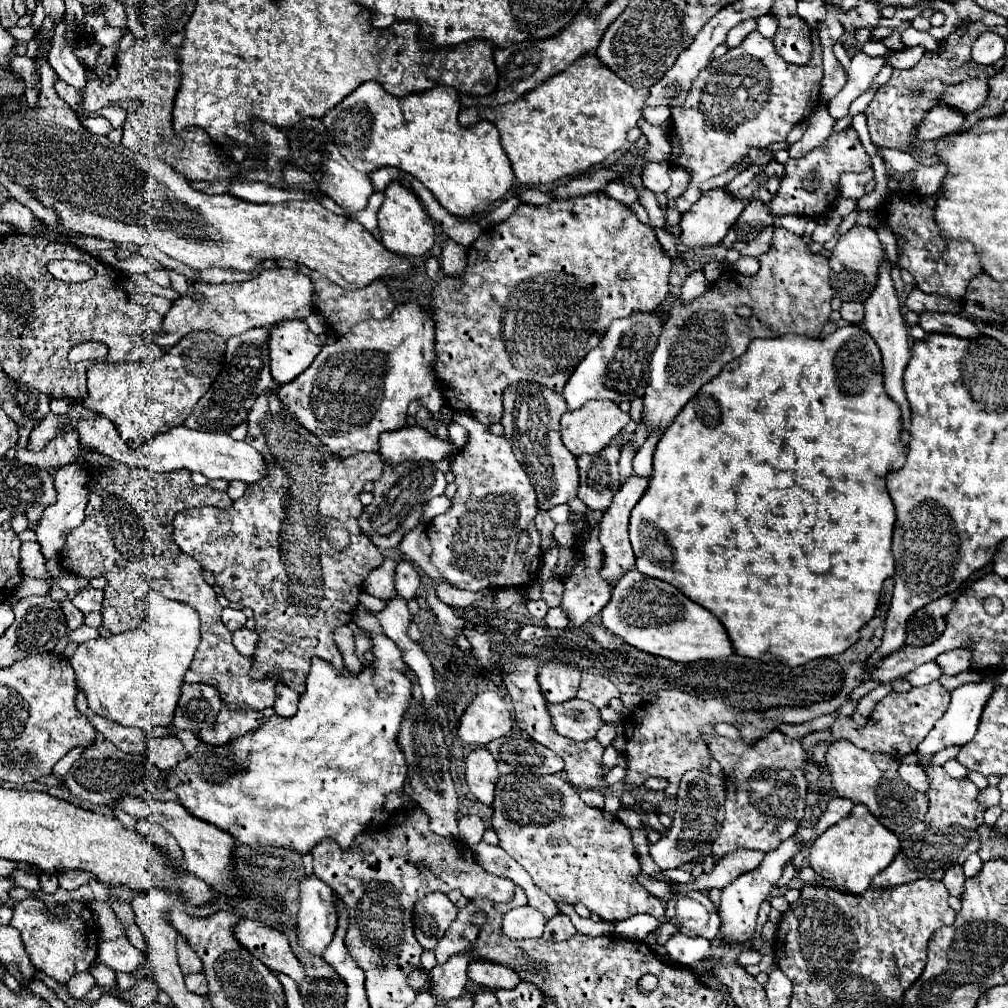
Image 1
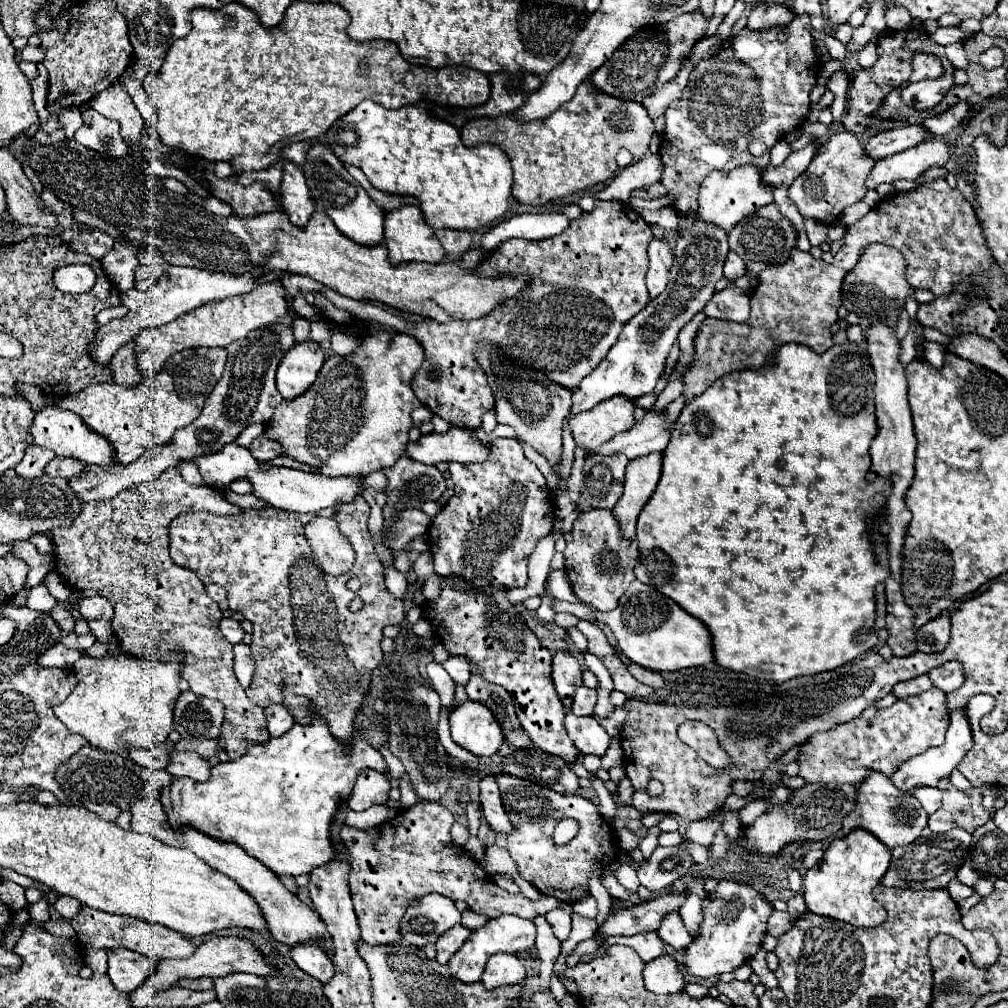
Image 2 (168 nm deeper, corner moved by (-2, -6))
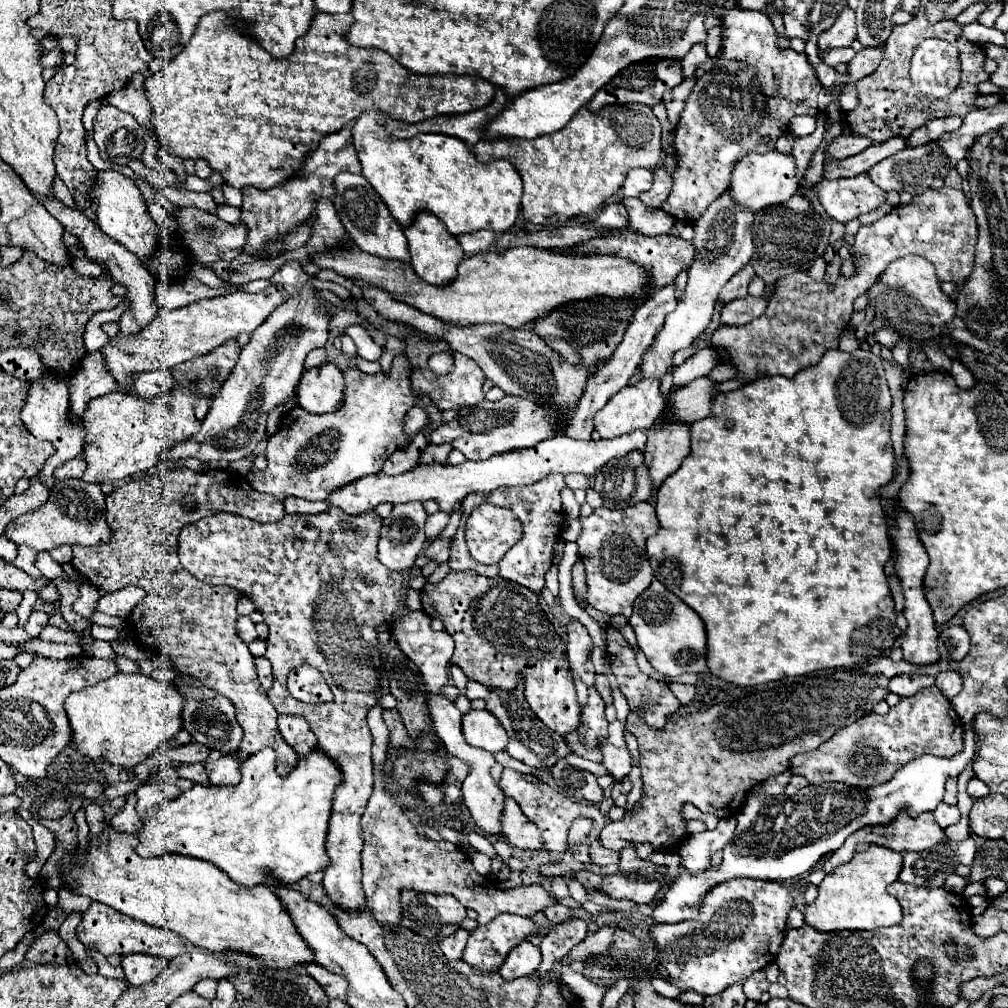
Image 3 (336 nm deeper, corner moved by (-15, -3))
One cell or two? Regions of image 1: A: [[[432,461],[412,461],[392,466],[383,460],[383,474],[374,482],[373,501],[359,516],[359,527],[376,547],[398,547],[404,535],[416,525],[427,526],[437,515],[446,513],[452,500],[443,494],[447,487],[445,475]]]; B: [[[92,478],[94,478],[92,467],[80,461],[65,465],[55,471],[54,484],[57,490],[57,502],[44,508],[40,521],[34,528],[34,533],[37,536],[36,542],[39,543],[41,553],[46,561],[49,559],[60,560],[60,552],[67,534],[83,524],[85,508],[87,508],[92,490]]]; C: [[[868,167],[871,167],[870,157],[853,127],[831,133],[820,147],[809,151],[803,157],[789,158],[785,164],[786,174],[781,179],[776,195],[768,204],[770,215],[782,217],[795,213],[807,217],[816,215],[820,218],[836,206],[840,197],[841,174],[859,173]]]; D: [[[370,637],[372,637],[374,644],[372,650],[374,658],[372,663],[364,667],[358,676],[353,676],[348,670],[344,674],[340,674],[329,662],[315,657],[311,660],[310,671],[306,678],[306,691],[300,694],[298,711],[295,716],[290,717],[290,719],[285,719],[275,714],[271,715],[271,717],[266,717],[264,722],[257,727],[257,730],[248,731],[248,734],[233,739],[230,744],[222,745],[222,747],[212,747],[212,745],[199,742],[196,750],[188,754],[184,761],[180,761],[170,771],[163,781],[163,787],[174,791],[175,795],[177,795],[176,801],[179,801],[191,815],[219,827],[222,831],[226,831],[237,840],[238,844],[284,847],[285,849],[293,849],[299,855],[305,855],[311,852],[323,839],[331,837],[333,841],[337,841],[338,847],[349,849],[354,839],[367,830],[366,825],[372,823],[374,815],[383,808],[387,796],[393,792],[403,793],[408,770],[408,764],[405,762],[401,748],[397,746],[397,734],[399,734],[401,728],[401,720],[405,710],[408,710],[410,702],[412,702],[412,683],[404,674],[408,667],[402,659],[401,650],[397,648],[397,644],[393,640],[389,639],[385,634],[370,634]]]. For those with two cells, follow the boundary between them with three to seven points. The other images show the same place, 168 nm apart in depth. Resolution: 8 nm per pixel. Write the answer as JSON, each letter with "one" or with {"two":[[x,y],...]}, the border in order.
{"A":{"two":[[442,494],[433,496],[423,506],[419,517],[420,523]]},"B":"one","C":"one","D":"one"}

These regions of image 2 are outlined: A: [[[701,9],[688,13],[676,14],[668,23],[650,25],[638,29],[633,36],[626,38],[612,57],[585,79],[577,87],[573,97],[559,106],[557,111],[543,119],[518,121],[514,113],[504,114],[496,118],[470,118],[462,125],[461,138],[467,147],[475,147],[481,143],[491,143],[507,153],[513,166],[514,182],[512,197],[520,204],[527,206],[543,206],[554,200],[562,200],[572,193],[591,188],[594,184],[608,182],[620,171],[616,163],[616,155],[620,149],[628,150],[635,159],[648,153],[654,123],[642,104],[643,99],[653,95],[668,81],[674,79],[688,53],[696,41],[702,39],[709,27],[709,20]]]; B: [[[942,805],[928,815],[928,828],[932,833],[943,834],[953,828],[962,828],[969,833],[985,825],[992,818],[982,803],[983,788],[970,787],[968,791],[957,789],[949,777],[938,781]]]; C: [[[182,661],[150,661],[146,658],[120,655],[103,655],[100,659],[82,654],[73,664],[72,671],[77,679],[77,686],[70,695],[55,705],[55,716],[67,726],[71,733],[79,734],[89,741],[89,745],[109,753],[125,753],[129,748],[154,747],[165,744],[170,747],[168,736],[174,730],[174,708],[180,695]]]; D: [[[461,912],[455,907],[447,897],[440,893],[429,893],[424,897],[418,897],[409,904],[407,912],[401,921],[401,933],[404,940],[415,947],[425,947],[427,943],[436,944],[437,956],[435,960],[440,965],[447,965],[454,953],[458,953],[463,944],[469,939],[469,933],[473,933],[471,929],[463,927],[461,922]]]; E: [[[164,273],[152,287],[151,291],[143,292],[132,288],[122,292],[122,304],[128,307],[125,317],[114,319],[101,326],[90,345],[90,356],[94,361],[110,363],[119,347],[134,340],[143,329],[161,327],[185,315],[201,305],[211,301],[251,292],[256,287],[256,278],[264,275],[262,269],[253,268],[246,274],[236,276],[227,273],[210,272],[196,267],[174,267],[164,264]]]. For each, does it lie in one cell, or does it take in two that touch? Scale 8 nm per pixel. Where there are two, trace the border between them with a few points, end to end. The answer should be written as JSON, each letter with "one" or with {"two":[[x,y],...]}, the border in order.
{"A":{"two":[[590,78],[591,82],[603,92],[626,100],[641,102]]},"B":"one","C":"one","D":{"two":[[459,924],[451,926],[436,941],[436,944]]},"E":"one"}

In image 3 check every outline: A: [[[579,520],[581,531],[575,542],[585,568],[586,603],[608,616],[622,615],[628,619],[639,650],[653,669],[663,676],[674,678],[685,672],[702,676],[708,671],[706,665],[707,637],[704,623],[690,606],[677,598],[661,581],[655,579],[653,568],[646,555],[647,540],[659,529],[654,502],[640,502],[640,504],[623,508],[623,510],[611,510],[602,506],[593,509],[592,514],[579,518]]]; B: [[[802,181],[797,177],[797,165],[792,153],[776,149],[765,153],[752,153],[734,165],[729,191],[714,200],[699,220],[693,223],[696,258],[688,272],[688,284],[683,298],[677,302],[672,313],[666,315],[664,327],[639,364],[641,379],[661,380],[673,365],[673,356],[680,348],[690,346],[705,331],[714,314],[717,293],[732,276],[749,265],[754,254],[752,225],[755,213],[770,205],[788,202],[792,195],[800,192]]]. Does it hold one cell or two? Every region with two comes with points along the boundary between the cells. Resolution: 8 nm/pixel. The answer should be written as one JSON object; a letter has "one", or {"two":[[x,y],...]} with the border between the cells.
{"A":{"two":[[654,578],[633,601],[632,611],[628,619]]},"B":{"two":[[730,191],[731,196],[740,205],[754,213]]}}

